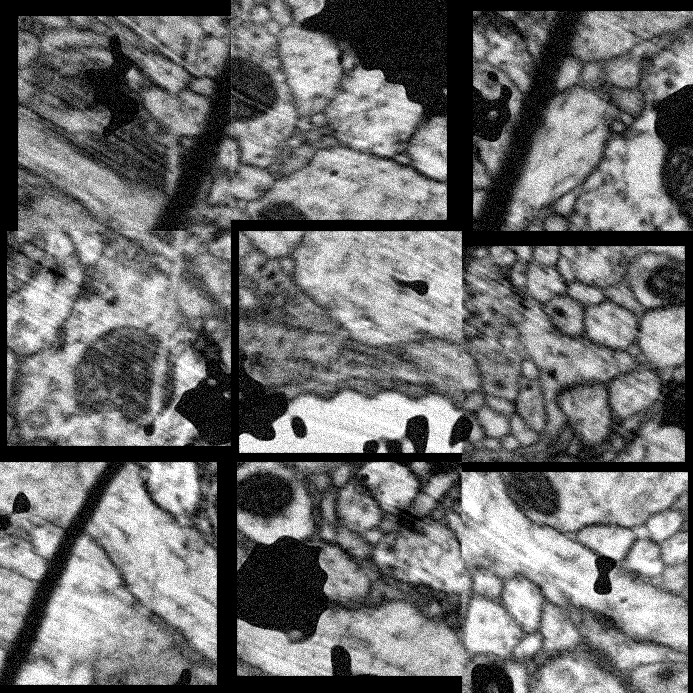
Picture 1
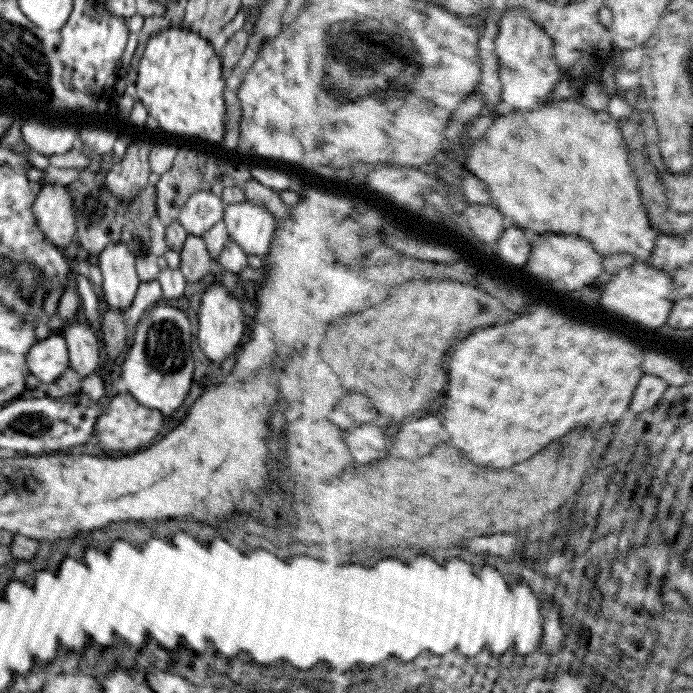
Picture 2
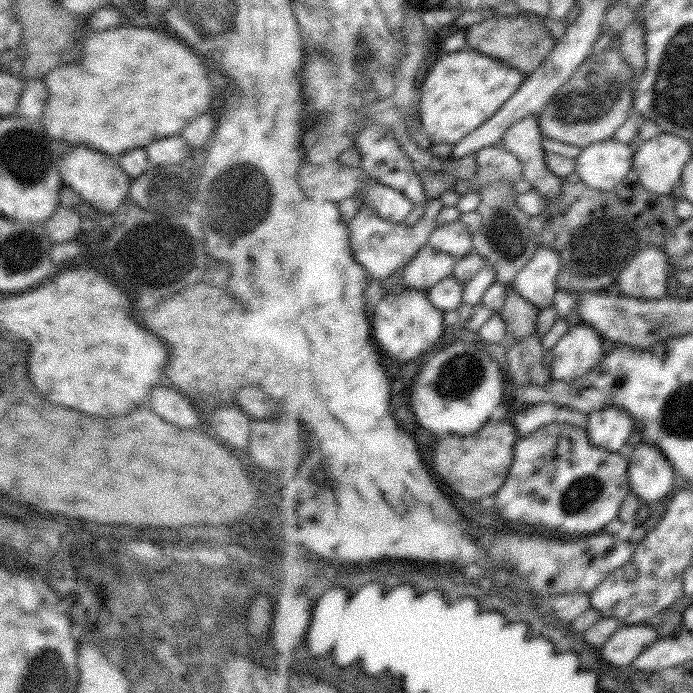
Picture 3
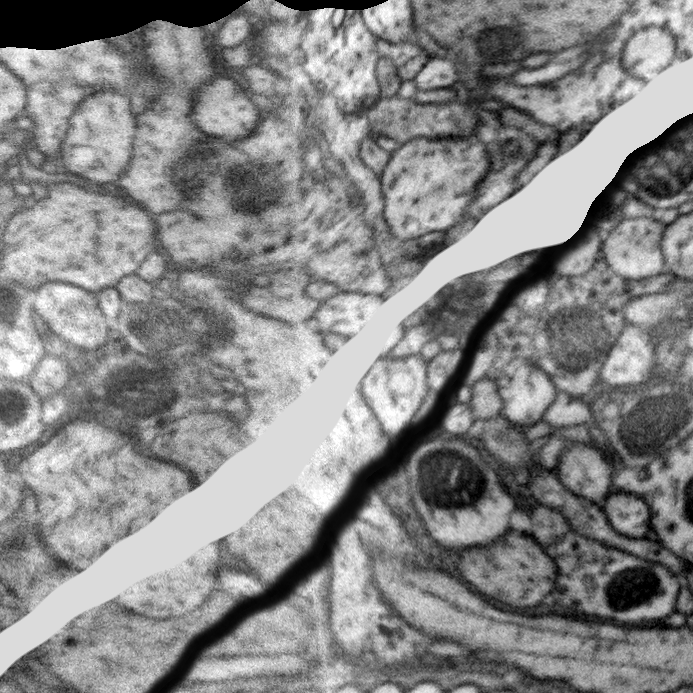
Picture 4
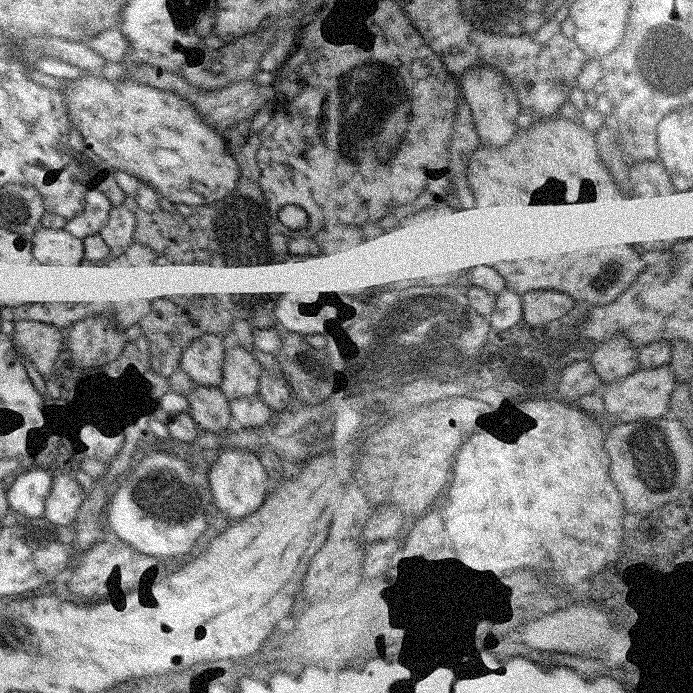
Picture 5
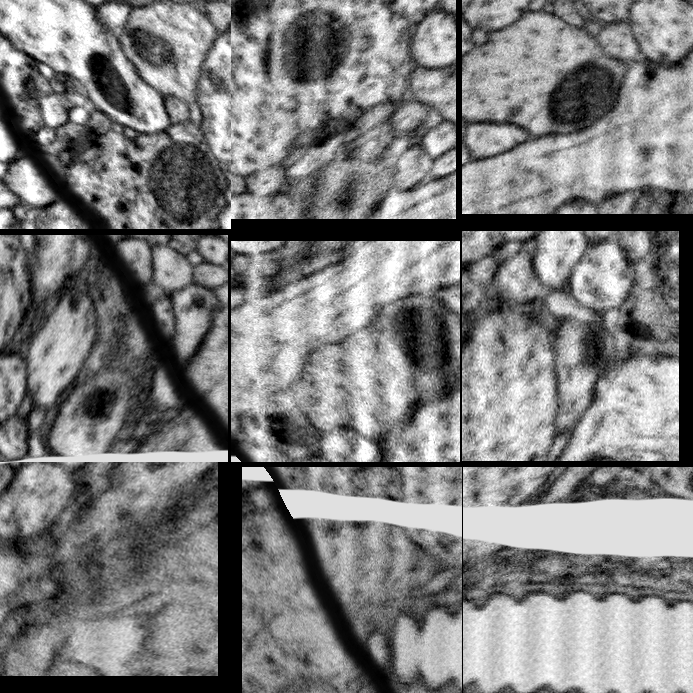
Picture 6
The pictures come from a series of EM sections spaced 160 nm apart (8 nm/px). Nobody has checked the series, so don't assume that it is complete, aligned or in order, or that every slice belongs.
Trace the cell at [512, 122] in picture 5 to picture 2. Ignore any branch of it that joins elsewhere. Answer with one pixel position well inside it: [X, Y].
[528, 55]

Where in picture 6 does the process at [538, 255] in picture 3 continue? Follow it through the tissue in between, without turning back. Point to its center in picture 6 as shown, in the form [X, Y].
[60, 349]

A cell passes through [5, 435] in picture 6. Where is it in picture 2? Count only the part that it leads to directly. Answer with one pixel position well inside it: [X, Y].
[84, 343]

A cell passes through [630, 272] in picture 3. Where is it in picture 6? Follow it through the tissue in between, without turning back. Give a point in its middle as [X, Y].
[29, 178]

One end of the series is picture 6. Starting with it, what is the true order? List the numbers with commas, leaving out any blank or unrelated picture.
6, 1, 5, 2, 4, 3

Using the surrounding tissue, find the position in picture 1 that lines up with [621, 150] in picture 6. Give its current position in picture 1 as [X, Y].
[486, 538]

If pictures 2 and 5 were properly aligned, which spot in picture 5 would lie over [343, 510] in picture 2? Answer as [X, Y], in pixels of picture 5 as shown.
[350, 615]

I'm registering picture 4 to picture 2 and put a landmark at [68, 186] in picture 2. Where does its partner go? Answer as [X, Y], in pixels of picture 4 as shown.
[601, 321]

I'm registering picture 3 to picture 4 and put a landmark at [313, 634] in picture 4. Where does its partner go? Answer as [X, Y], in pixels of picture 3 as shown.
[282, 518]

